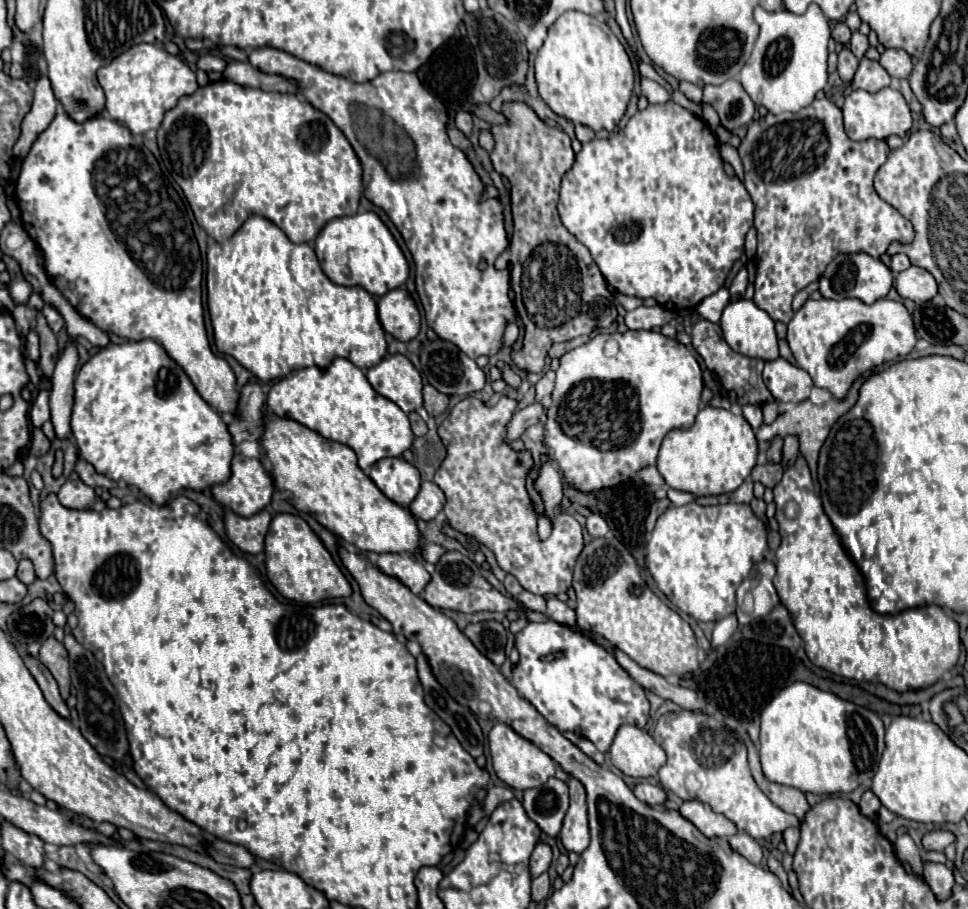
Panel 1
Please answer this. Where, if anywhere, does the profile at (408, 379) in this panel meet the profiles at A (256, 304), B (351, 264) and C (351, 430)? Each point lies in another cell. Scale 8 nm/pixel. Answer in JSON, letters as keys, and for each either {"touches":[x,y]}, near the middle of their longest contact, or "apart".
{"A":{"touches":[376,363]},"B":"apart","C":{"touches":[383,395]}}

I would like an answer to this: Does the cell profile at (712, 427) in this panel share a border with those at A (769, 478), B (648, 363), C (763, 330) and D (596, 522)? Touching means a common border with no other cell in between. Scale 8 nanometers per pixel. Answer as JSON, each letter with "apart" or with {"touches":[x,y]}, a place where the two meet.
{"A":{"touches":[752,469]},"B":{"touches":[672,429]},"C":"apart","D":"apart"}

